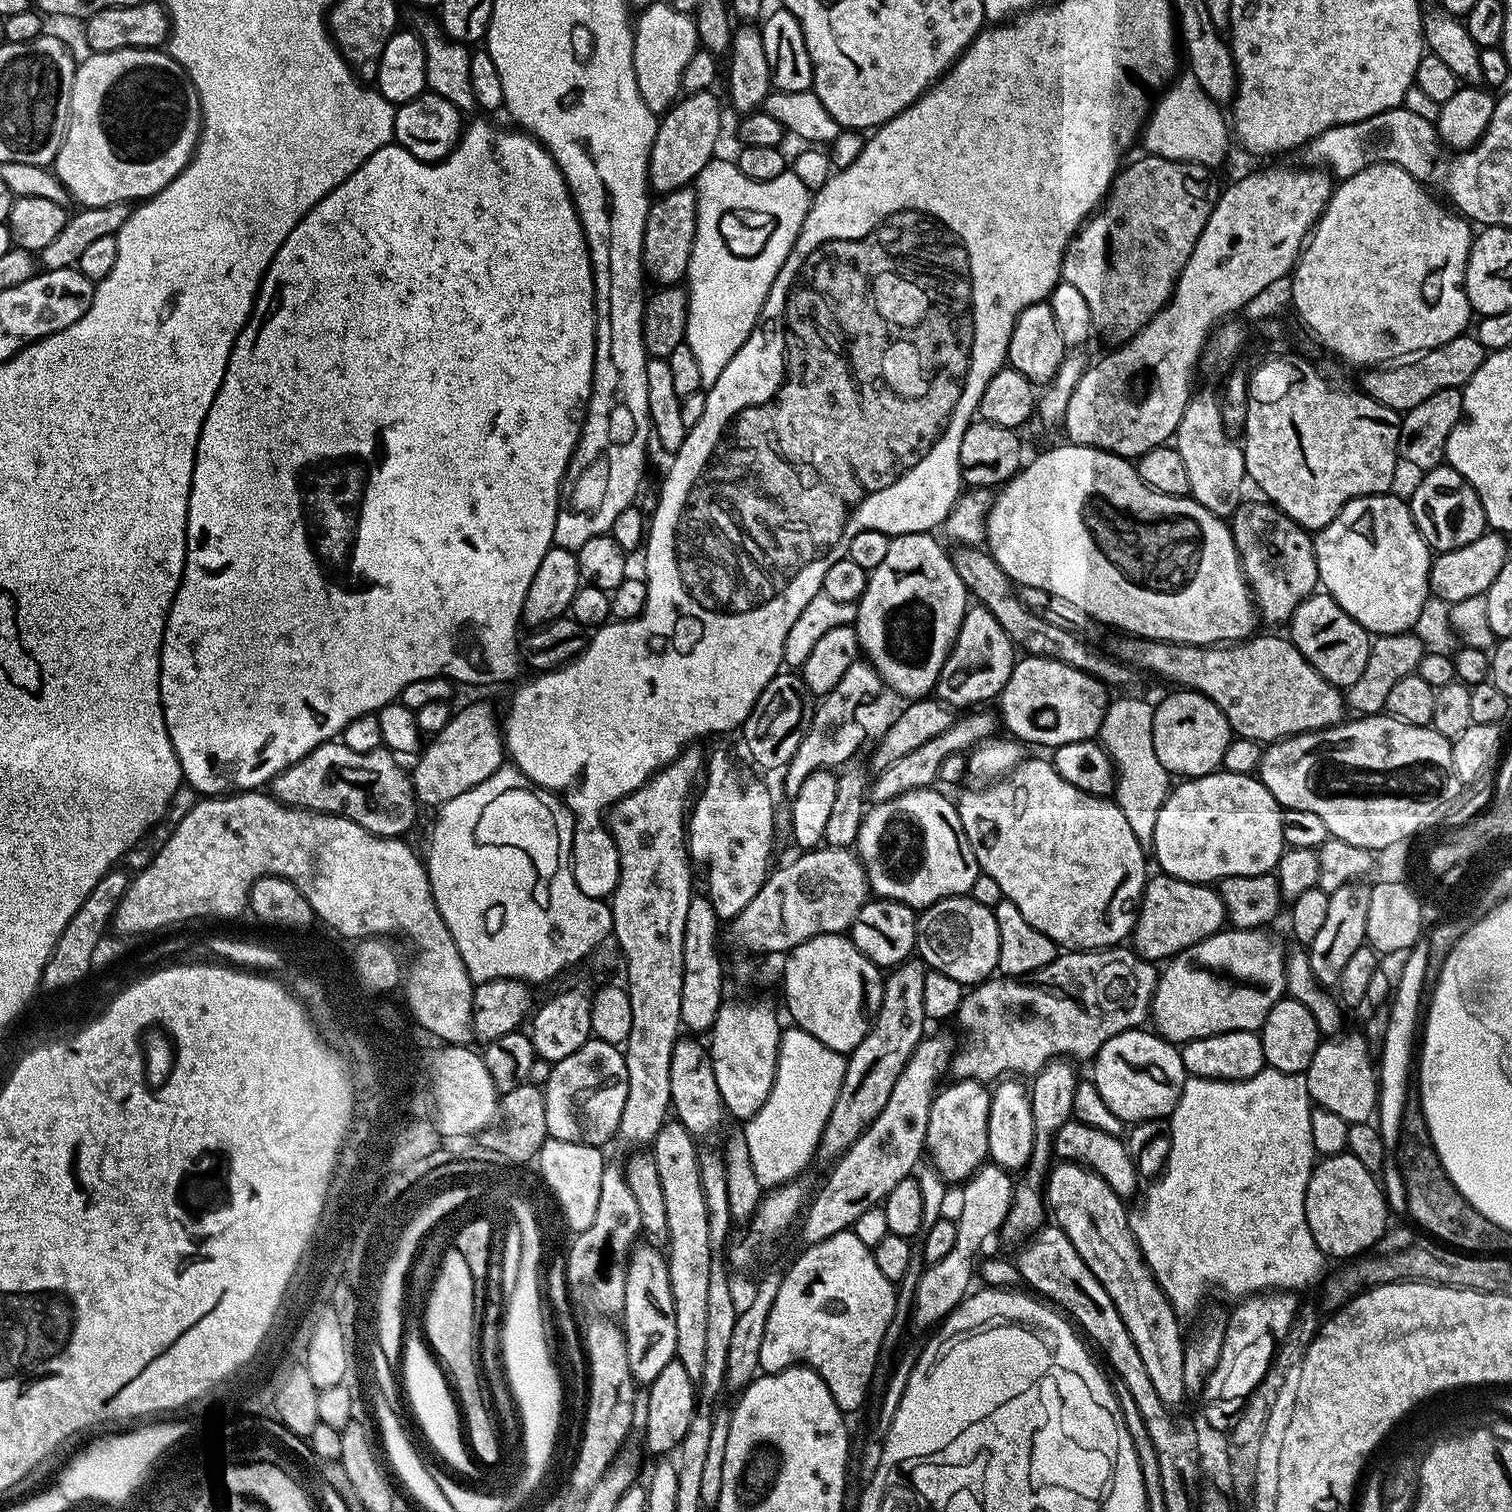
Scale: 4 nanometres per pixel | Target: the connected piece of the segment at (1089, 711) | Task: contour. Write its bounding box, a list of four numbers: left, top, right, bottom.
[998,656,1110,750]

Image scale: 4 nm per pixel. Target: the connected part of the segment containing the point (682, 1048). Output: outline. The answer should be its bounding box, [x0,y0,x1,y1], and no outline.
[670,1038,726,1137]

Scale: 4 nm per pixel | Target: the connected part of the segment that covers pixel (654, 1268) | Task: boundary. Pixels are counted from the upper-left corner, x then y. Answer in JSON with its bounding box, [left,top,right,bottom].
[622,1246,677,1384]

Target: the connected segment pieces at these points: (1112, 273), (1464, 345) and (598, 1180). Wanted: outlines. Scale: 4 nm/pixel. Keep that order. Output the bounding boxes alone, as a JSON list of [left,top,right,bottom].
[[1060,154,1221,342],[1359,334,1486,414],[538,1139,606,1233]]

